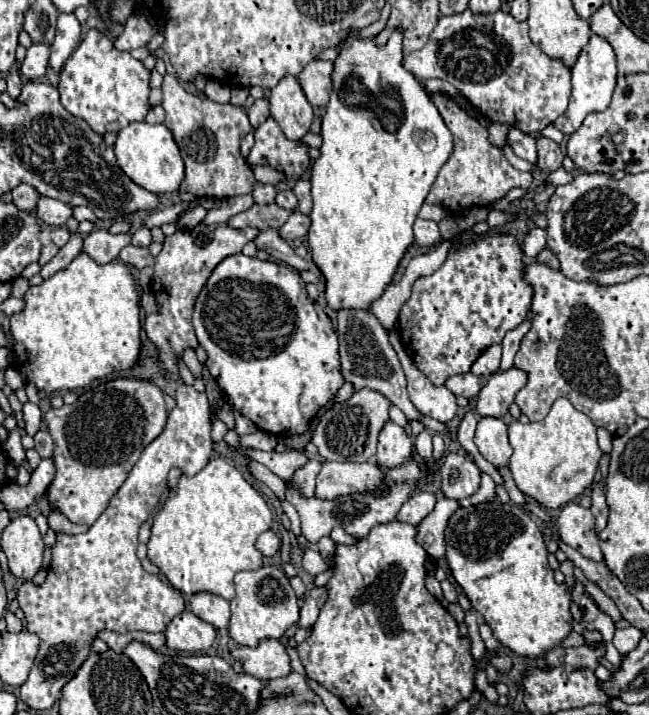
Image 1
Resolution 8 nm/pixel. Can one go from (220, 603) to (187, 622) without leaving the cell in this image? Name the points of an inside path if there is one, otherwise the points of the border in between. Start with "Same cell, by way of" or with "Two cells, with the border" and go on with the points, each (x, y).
Two cells, with the border (188, 609), (192, 613), (194, 613), (196, 617), (199, 617), (202, 621), (206, 621), (206, 623), (209, 623), (210, 625), (213, 625), (217, 630)

